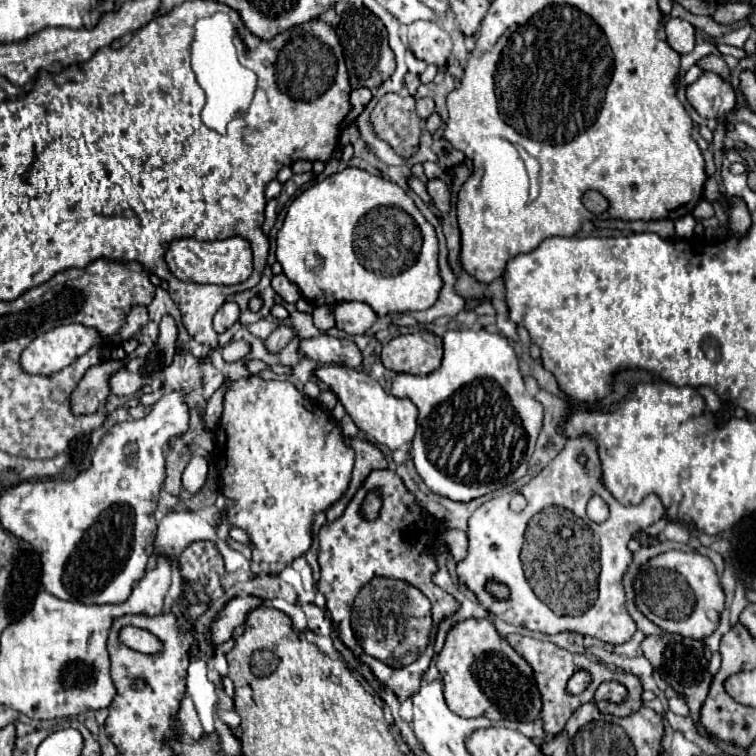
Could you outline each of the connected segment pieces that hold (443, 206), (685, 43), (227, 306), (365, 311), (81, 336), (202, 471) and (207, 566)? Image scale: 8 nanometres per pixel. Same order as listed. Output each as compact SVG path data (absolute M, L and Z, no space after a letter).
M429 180L429 182L427 182L427 192L431 194L435 206L437 206L443 214L447 214L449 208L451 208L451 192L449 192L449 188L445 186L445 182L443 182L443 180Z
M671 18L665 26L667 42L679 54L689 54L695 46L695 28L683 18Z
M225 302L217 310L217 314L213 318L213 330L217 334L223 334L229 326L233 326L239 320L239 314L241 314L241 310L239 310L239 306L235 302Z
M341 302L335 306L335 326L351 336L365 334L375 320L377 314L363 302Z
M83 324L59 326L59 328L55 328L55 332L47 332L47 334L35 338L35 342L23 350L23 354L21 354L21 368L25 372L29 372L29 374L51 376L51 374L59 372L61 368L67 368L69 364L73 364L89 348L101 346L101 344L103 344L103 338L101 338L101 334L95 328L87 328Z
M195 454L183 472L183 490L197 492L205 484L205 478L207 478L207 460Z
M195 542L191 544L179 558L181 562L181 576L187 580L187 584L197 590L199 588L199 576L209 578L209 586L205 588L207 594L213 592L213 586L219 586L219 576L225 573L224 562L217 548L209 542Z

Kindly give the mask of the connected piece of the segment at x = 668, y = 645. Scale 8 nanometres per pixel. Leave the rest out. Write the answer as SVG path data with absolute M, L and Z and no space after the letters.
M659 634L659 636L645 636L645 640L641 642L641 650L645 654L645 658L653 664L655 672L671 686L675 688L677 692L681 692L681 696L687 700L689 704L689 710L691 710L691 718L695 722L695 726L699 728L701 734L705 734L703 726L701 726L701 720L699 720L699 712L701 712L701 706L709 694L709 686L711 686L711 678L709 678L709 672L707 672L707 656L705 656L705 650L703 650L703 644L699 640L693 640L693 638L685 638L685 636L679 636L679 634Z

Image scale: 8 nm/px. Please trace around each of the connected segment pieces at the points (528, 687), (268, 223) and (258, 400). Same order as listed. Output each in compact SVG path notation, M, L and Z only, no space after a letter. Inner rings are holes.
M469 618L455 624L437 658L437 668L443 676L447 706L459 716L533 722L541 714L541 694L531 666L497 634L487 618Z
M272 199L267 202L265 208L265 220L263 223L263 232L268 235L272 227L274 226L277 218L278 202L276 199Z
M259 376L231 382L231 386L225 390L223 414L215 430L215 464L221 466L223 496L231 498L237 508L235 518L227 520L231 526L247 530L255 544L251 560L251 570L255 574L277 574L297 556L303 556L309 550L313 542L313 516L325 512L345 494L351 480L353 462L355 452L345 442L341 426L314 400L295 390L291 382L267 382ZM267 498L275 500L275 504L265 506Z

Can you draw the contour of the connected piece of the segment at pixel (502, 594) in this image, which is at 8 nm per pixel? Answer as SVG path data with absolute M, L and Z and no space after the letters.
M489 580L486 589L496 598L505 600L509 598L508 588L495 580Z

